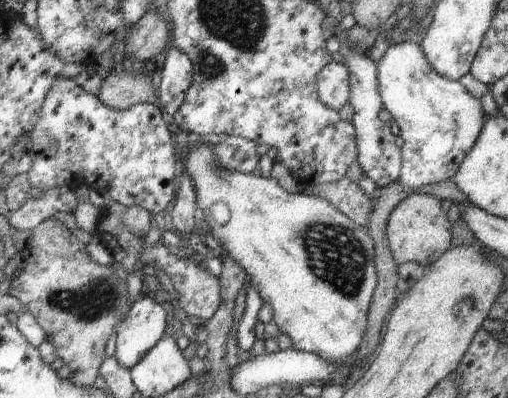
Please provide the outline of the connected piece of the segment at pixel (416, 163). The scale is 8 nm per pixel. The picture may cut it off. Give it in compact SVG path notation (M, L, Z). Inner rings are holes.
M419 42L390 44L381 60L376 62L376 69L381 101L399 126L400 137L403 139L403 147L400 148L402 163L398 178L399 187L416 191L431 183L452 180L459 169L459 163L471 151L471 147L475 145L483 129L483 119L486 115L482 109L482 103L465 90L458 81L451 81L439 75L429 64Z

